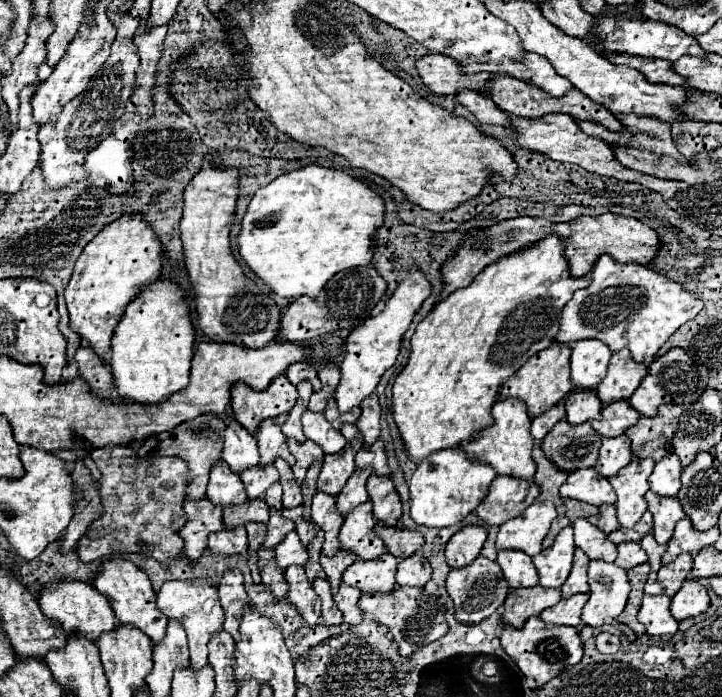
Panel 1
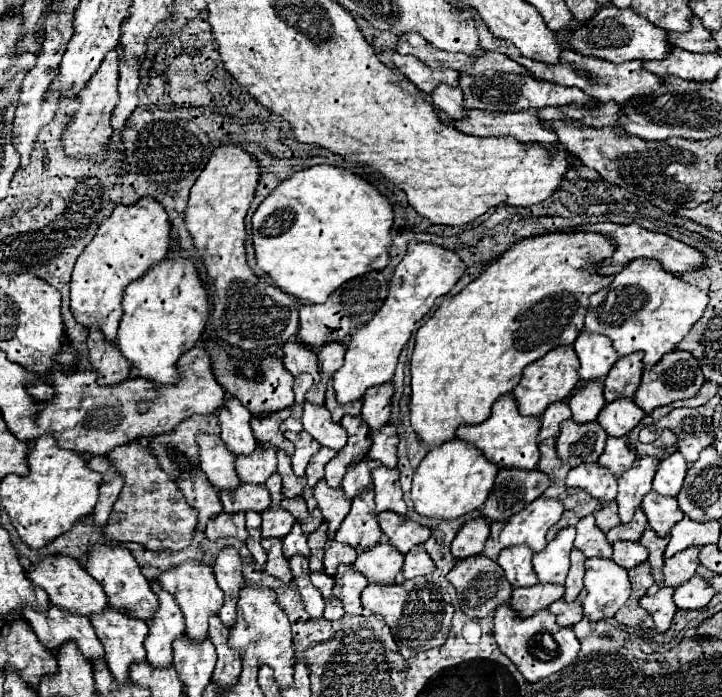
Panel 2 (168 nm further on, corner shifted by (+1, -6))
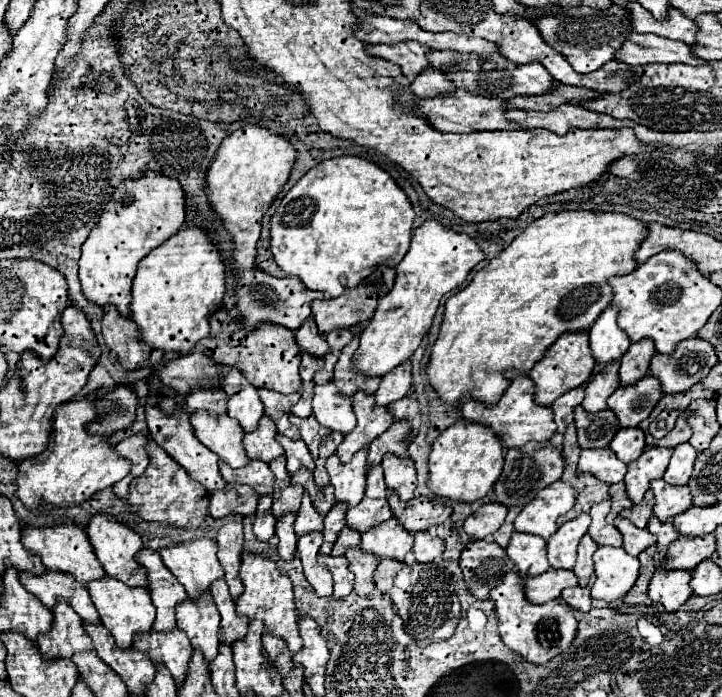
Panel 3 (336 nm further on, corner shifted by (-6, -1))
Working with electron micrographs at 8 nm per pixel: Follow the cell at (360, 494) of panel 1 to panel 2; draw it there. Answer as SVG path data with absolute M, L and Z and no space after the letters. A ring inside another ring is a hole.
M362 460L358 464L358 468L350 468L342 480L342 490L346 494L348 500L354 500L360 492L368 490L368 486L372 484L370 472L372 468L376 468L378 464L372 464L372 460Z

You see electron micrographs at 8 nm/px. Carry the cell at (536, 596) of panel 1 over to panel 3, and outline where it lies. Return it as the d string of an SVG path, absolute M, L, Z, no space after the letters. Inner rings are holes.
M549 569L543 575L529 577L525 593L531 603L547 603L547 601L561 597L563 589L575 587L575 585L577 585L577 579L575 579L573 571Z

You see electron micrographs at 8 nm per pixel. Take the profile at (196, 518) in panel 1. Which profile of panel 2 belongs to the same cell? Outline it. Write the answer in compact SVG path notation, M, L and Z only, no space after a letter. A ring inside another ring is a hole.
M200 470L192 472L192 476L184 476L184 480L178 482L178 488L182 490L186 502L198 512L196 530L204 532L206 524L222 512L218 492L208 484L204 472L200 472Z

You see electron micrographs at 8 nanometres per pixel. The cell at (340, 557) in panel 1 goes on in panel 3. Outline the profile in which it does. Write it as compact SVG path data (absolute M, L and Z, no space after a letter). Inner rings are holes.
M343 527L341 529L341 533L339 533L339 537L337 537L337 541L335 541L335 545L333 545L333 551L331 551L331 555L343 555L349 547L355 547L355 545L359 545L359 531L355 531L355 529L351 529L351 527Z

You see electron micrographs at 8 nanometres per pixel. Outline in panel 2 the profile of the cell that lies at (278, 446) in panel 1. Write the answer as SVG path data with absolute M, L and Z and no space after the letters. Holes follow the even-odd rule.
M282 410L282 412L276 412L274 416L268 416L268 418L252 418L250 424L252 424L252 430L254 430L254 436L256 436L258 444L270 444L272 448L284 450L288 456L292 456L294 444L288 442L284 438L284 434L278 430L280 422L286 416L288 416L288 410Z

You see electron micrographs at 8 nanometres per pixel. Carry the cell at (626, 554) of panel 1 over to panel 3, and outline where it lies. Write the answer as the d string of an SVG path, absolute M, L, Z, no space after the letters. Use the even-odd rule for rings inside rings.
M617 517L615 527L623 533L623 549L629 555L639 555L643 549L657 543L657 537L653 533L649 533L649 529L639 529L629 519Z

